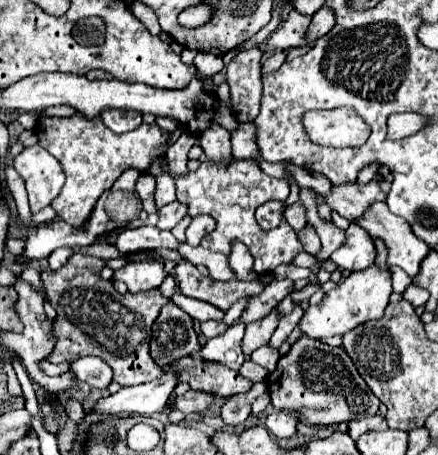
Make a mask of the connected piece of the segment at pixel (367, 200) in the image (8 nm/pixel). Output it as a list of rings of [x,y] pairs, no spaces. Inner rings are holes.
[[[353,181],[353,183],[341,183],[331,185],[331,191],[327,195],[317,195],[317,205],[327,203],[331,211],[337,211],[345,219],[359,217],[373,201],[385,201],[385,193],[379,189],[375,181],[369,181],[365,185]]]

